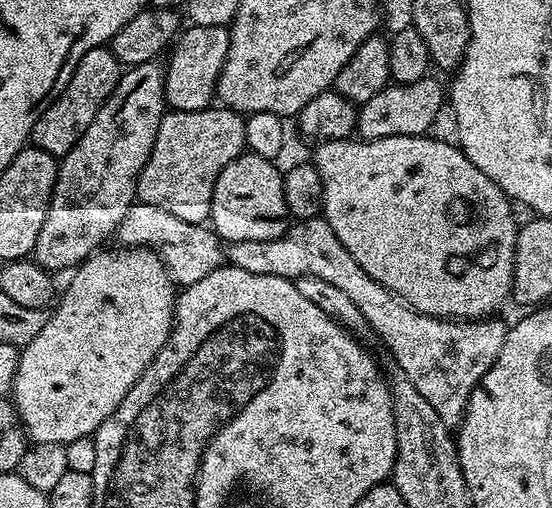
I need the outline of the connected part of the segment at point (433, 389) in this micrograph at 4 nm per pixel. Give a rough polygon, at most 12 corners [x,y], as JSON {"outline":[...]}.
{"outline":[[323,216],[231,242],[254,275],[317,276],[358,307],[449,427],[494,367],[500,319],[416,312]]}

